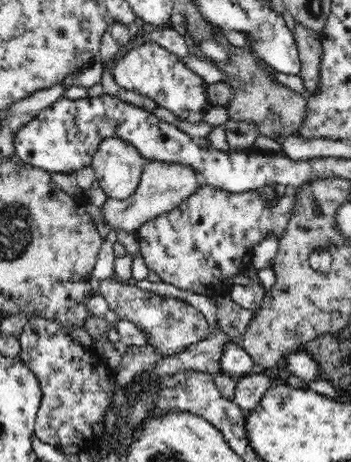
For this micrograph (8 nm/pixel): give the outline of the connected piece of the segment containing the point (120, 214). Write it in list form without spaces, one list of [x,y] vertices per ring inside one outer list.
[[[148,160],[144,165],[139,186],[129,198],[125,200],[107,198],[101,207],[104,220],[117,231],[125,230],[125,232],[135,233],[144,222],[149,222],[179,206],[180,202],[190,197],[191,194],[195,194],[202,183],[201,174],[196,172],[191,165]]]

